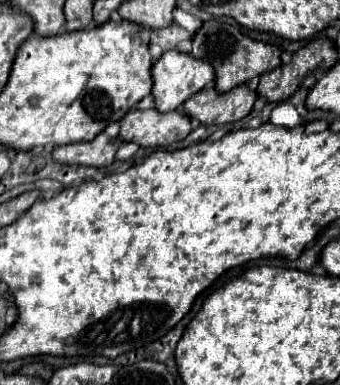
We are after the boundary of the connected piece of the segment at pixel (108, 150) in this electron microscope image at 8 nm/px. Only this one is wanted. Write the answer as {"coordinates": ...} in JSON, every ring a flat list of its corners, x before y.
{"coordinates":[[100,133,92,141,80,141,80,143,70,143,70,145,60,145,54,149,52,157,58,163,76,163,76,165,86,165,86,167,104,167,114,163,116,151,124,145,120,137,108,137,106,133]]}

